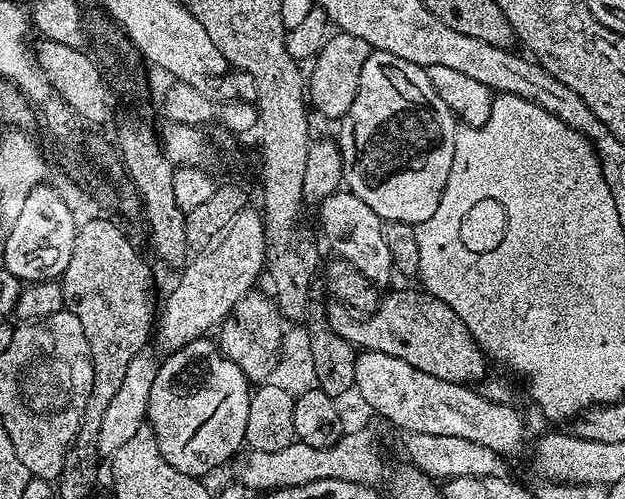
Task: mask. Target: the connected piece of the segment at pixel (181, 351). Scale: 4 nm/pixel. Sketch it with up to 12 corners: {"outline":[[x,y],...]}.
{"outline":[[212,338],[164,356],[148,426],[179,473],[242,450],[251,384]]}

